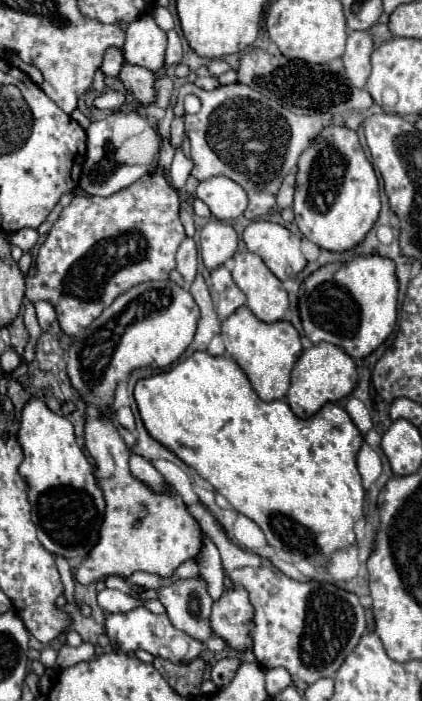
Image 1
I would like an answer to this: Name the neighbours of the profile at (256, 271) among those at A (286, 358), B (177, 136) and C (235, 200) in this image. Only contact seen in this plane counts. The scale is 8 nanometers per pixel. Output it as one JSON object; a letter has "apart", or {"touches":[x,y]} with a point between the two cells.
{"A":{"touches":[260,319]},"B":"apart","C":"apart"}

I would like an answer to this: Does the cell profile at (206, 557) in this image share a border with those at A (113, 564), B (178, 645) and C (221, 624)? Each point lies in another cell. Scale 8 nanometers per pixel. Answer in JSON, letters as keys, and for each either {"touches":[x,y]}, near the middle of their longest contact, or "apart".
{"A":{"touches":[199,546]},"B":"apart","C":{"touches":[221,596]}}

